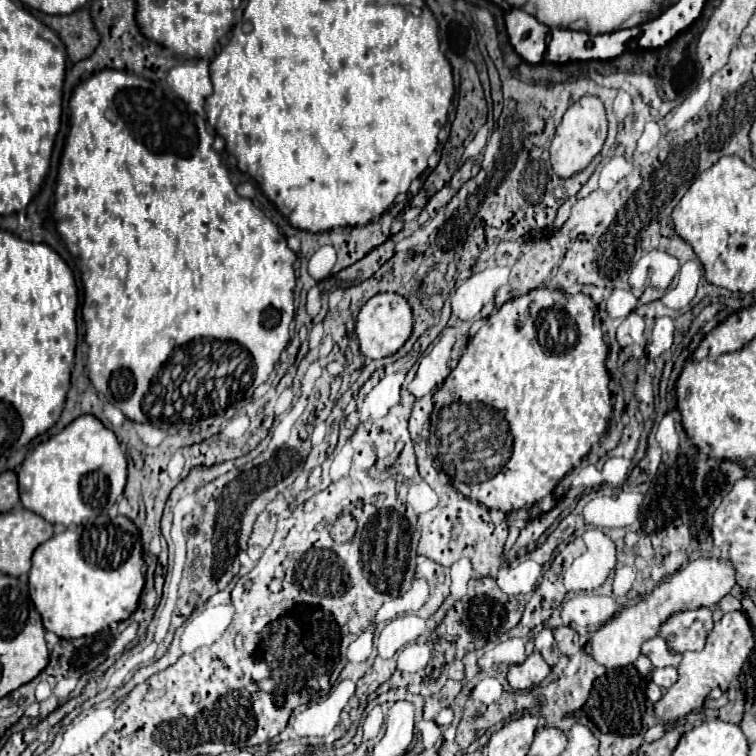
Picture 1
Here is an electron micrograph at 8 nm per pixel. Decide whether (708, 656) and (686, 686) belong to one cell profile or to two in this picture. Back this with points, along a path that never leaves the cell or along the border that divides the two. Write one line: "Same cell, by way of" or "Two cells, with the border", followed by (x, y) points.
Same cell, by way of (700, 674)

